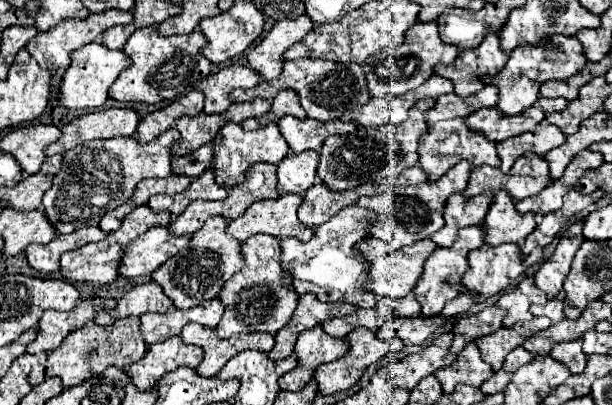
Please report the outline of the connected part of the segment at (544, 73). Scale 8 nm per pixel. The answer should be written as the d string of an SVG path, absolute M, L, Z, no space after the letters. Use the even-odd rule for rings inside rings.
M551 36L541 46L515 48L515 52L509 54L505 68L495 76L481 76L481 82L499 88L497 110L509 116L509 114L519 114L531 104L535 104L535 100L539 98L539 84L553 78L565 80L577 74L585 64L587 62L583 60L583 48L579 48L579 42L573 36Z

